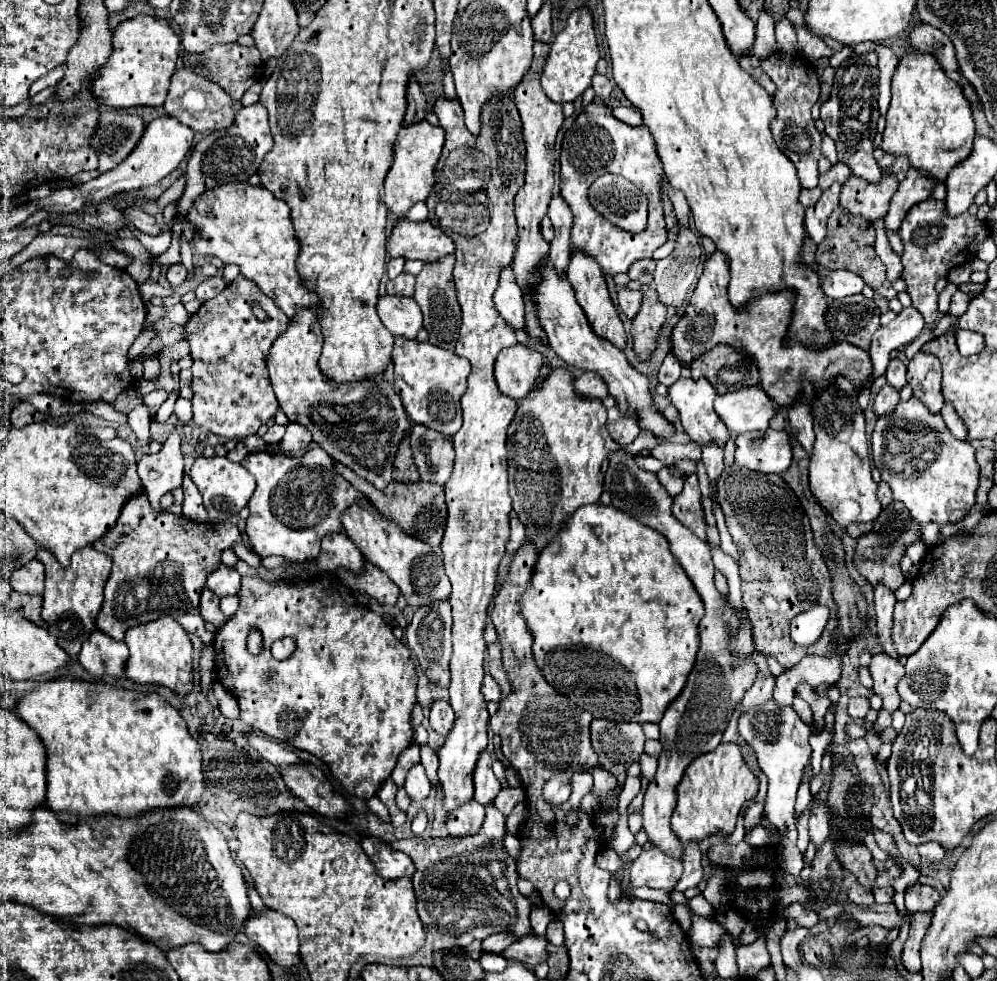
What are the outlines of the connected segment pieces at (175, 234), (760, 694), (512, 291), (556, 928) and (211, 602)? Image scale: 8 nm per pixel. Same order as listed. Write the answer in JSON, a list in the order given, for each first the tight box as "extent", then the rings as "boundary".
[{"extent":[156,221,183,267],"boundary":[[[177,221],[175,225],[172,227],[172,241],[169,249],[162,254],[161,256],[156,258],[156,262],[165,265],[167,267],[180,263],[180,235],[182,233],[183,221]]]},{"extent":[741,677,775,713],"boundary":[[[775,677],[755,681],[753,687],[747,691],[747,695],[743,695],[743,701],[741,701],[743,713],[753,709],[753,707],[759,707],[759,705],[767,703],[773,697],[773,687],[775,687]]]},{"extent":[493,267,525,329],"boundary":[[[503,267],[501,269],[499,287],[497,287],[493,299],[495,299],[497,311],[503,315],[503,319],[511,327],[523,329],[523,315],[525,315],[523,293],[519,291],[519,285],[515,283],[515,275],[513,275],[511,267]]]},{"extent":[545,923,565,945],"boundary":[[[549,923],[545,937],[547,937],[547,941],[553,943],[553,945],[563,945],[565,941],[563,925],[561,925],[561,923]]]},{"extent":[201,587,227,629],"boundary":[[[207,587],[203,589],[203,595],[201,595],[201,615],[207,623],[215,625],[215,629],[221,629],[223,623],[227,623],[227,617],[219,609],[219,597],[213,595]]]}]

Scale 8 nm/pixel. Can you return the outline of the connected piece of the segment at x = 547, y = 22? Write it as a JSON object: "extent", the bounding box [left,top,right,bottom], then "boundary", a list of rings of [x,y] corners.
{"extent":[531,1,551,43],"boundary":[[[545,1],[543,3],[541,11],[533,17],[531,25],[533,25],[535,41],[549,43],[549,39],[551,39],[551,1]]]}

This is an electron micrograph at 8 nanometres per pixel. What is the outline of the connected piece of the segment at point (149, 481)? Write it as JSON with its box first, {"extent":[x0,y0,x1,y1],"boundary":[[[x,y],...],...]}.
{"extent":[139,433,183,505],"boundary":[[[171,433],[159,453],[145,455],[139,461],[139,477],[151,505],[183,483],[183,453],[179,441],[179,433]]]}

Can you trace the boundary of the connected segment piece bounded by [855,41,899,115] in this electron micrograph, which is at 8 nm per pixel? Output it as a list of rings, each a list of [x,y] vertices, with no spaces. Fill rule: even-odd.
[[[867,41],[867,43],[859,43],[855,47],[855,53],[861,55],[861,53],[867,53],[867,51],[875,51],[877,57],[879,57],[879,85],[878,85],[878,107],[879,113],[885,115],[887,113],[887,107],[889,107],[889,99],[891,99],[891,77],[893,77],[893,71],[895,67],[899,65],[899,57],[887,47],[883,45],[881,41],[879,43],[873,43],[873,41]]]

